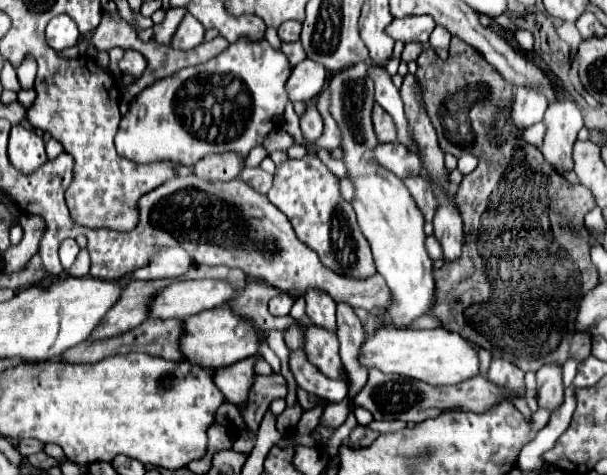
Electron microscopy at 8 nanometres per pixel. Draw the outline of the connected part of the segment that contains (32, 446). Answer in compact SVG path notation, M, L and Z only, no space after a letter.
M24 439L18 444L18 451L23 456L29 456L43 449L43 443L35 439Z

